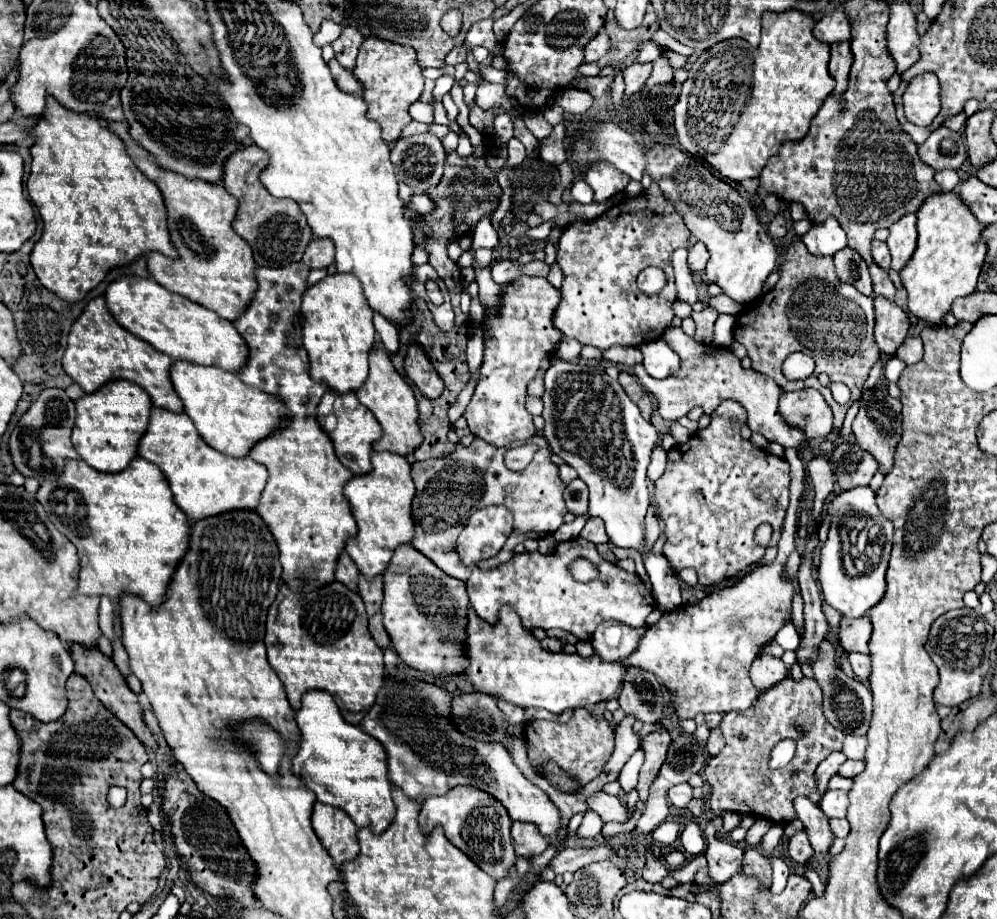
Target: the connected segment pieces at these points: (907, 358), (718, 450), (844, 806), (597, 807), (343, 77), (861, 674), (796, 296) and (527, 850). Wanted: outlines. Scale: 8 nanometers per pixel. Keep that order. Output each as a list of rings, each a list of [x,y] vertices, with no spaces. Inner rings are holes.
[[[908,336],[906,340],[904,340],[904,344],[900,346],[900,350],[898,350],[898,358],[900,360],[904,360],[906,364],[916,364],[916,362],[920,362],[922,360],[922,338],[920,336]]]
[[[726,400],[712,412],[708,428],[698,430],[686,444],[680,444],[668,452],[668,464],[664,474],[654,484],[654,502],[668,536],[664,544],[664,556],[670,560],[674,570],[694,568],[702,586],[718,586],[726,578],[738,576],[748,566],[762,560],[766,546],[758,546],[754,532],[760,524],[772,526],[772,540],[768,546],[776,546],[782,534],[782,524],[788,508],[788,486],[790,486],[790,464],[786,458],[776,458],[762,448],[744,440],[738,430],[730,426],[736,420],[740,426],[746,424],[746,414],[738,402]]]
[[[828,790],[820,802],[820,808],[828,818],[844,818],[848,810],[848,792]]]
[[[594,792],[586,798],[586,804],[588,810],[594,810],[602,818],[602,822],[626,822],[632,816],[618,796],[610,796],[604,792]]]
[[[330,60],[330,62],[328,62],[328,68],[330,68],[332,76],[334,76],[336,86],[338,86],[342,92],[360,96],[360,82],[354,78],[354,74],[352,74],[350,70],[344,70],[336,60]]]
[[[848,654],[850,658],[850,664],[854,668],[854,674],[860,682],[866,682],[870,672],[872,672],[872,666],[870,666],[870,656],[864,656],[864,654]]]
[[[802,240],[788,246],[784,256],[784,274],[776,288],[758,300],[744,304],[744,310],[736,318],[734,340],[746,346],[752,360],[752,368],[776,380],[784,392],[816,388],[834,412],[834,428],[840,430],[844,416],[852,402],[860,396],[860,390],[880,358],[874,342],[874,304],[870,296],[864,296],[854,286],[842,282],[836,276],[832,256],[814,256],[806,250]],[[792,352],[804,352],[816,360],[816,370],[806,380],[790,382],[782,374],[782,362]],[[828,374],[832,382],[844,382],[852,398],[846,404],[834,402],[830,388],[822,386],[818,376]]]
[[[524,822],[512,824],[512,840],[518,856],[538,856],[548,848],[548,842],[536,834],[536,826],[528,826]]]

